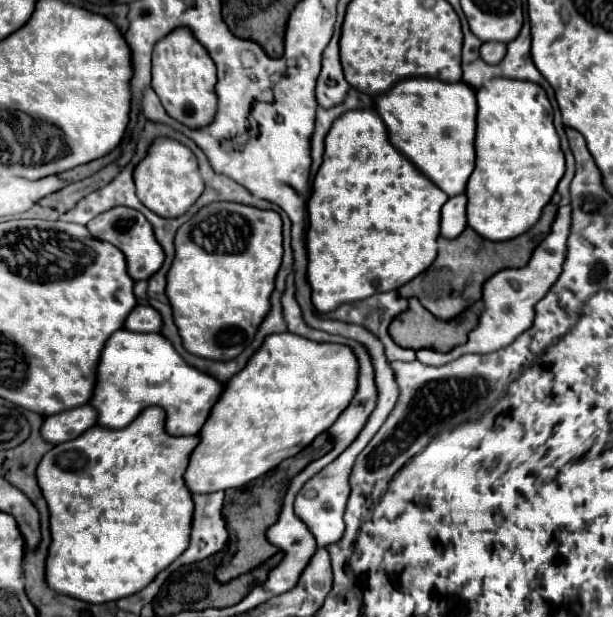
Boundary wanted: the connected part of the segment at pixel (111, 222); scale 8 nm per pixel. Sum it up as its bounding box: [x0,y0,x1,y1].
[87,207,165,279]

